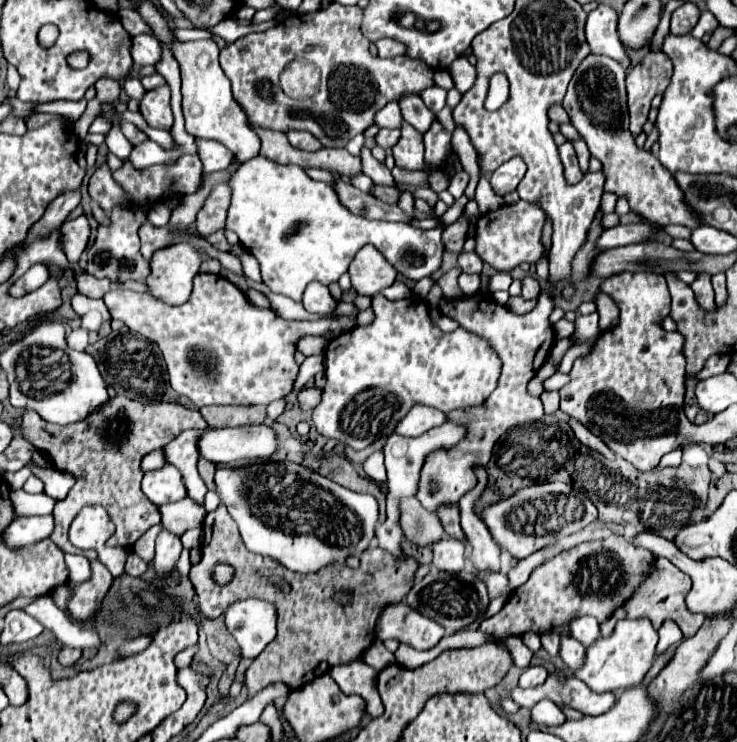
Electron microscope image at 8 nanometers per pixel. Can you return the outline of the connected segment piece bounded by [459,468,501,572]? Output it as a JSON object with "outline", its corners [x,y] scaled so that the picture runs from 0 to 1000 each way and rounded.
{"outline":[[[645,631],[645,639],[650,644],[647,655],[623,674],[626,712],[631,717],[634,741],[636,741],[634,755],[650,771],[677,771],[677,747],[680,747],[680,741],[669,730],[666,720],[661,720],[661,712],[655,709],[655,701],[642,687],[645,677],[650,674],[653,660],[661,652],[661,636],[658,636],[658,631]]]}

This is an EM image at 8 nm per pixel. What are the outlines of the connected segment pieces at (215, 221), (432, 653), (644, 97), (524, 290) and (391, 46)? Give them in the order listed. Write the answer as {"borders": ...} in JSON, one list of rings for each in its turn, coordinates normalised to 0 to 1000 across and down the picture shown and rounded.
{"borders":[[[[308,248],[289,251],[284,267],[278,270],[275,280],[267,288],[267,296],[265,296],[267,313],[273,313],[275,318],[284,318],[303,310],[311,272],[313,272],[313,253]]],[[[601,860],[590,873],[577,876],[577,879],[569,879],[569,876],[552,871],[552,868],[541,868],[541,873],[536,879],[536,892],[541,898],[547,898],[547,900],[558,900],[560,903],[560,900],[569,900],[569,898],[585,892],[588,887],[593,887],[601,876],[607,876],[607,860]]],[[[881,70],[853,100],[851,100],[851,143],[853,143],[853,178],[859,181],[859,186],[864,186],[870,181],[870,170],[878,162],[881,154],[881,143],[889,127],[900,127],[910,111],[910,100],[913,100],[913,86],[910,81],[900,73],[900,70]]],[[[712,372],[710,377],[707,377],[707,399],[712,402],[712,404],[723,404],[723,402],[729,402],[731,399],[731,391],[734,391],[734,385],[731,385],[731,380],[723,375],[723,372]]],[[[520,51],[520,54],[512,54],[509,62],[512,62],[517,78],[533,78],[533,75],[544,75],[544,73],[550,73],[550,62],[547,62],[544,57],[539,57],[539,54]]]]}

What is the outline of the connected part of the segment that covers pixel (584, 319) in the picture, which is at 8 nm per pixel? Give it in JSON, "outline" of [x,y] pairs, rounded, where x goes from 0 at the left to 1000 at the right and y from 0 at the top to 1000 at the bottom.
{"outline":[[[810,420],[796,423],[796,426],[783,426],[780,437],[783,437],[783,445],[780,445],[777,453],[780,453],[783,464],[788,464],[788,461],[794,461],[794,458],[799,458],[799,456],[805,456],[805,453],[810,453],[810,447],[813,447]]]}

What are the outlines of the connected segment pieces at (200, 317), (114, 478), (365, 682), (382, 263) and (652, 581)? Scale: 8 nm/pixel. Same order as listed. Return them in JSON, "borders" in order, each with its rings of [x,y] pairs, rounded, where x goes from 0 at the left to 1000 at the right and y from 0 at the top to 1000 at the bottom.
{"borders":[[[[267,369],[259,399],[246,412],[227,412],[210,407],[210,402],[199,402],[197,394],[180,391],[151,391],[140,399],[140,407],[151,423],[151,431],[164,431],[178,447],[213,461],[227,491],[227,501],[232,501],[232,523],[243,534],[256,536],[267,550],[284,544],[368,544],[370,539],[387,536],[398,526],[406,504],[406,493],[398,482],[403,461],[414,453],[438,453],[441,458],[452,458],[465,447],[452,442],[463,439],[463,431],[468,431],[471,445],[482,439],[482,426],[411,434],[384,431],[370,418],[343,415],[332,396],[297,369]]],[[[156,534],[140,547],[134,547],[129,555],[123,555],[115,566],[102,569],[96,574],[69,574],[66,569],[58,569],[53,558],[37,553],[31,558],[28,569],[28,588],[39,593],[47,606],[58,609],[72,631],[83,636],[94,636],[102,642],[102,655],[96,658],[96,666],[91,666],[88,674],[80,674],[75,679],[72,695],[75,695],[75,714],[69,720],[69,728],[85,741],[88,747],[113,747],[123,757],[123,779],[118,784],[102,787],[96,795],[96,803],[91,809],[91,822],[102,833],[121,833],[134,809],[145,801],[153,776],[148,768],[132,755],[132,744],[113,744],[96,736],[94,730],[94,709],[104,690],[118,679],[137,679],[145,687],[151,704],[156,706],[156,720],[148,733],[179,737],[183,728],[197,720],[202,712],[218,704],[214,683],[205,679],[197,666],[191,663],[191,617],[213,604],[221,604],[227,596],[237,593],[248,580],[278,580],[281,569],[270,558],[270,553],[256,553],[246,544],[227,544],[227,542],[186,542],[175,539],[172,534]]],[[[493,889],[460,895],[446,903],[446,911],[460,922],[468,935],[487,935],[495,943],[495,962],[512,968],[520,962],[520,946],[509,927],[512,903],[498,898]]],[[[495,332],[476,353],[474,372],[476,385],[484,396],[506,399],[531,385],[539,375],[539,367],[531,356],[525,356],[525,350],[520,350],[520,345],[506,332]]],[[[889,752],[889,760],[886,760],[886,765],[883,765],[883,774],[878,774],[878,779],[862,792],[862,798],[856,801],[856,806],[848,809],[848,811],[829,827],[829,833],[824,833],[821,838],[813,841],[815,857],[829,854],[829,849],[834,846],[834,838],[837,838],[837,836],[845,836],[845,833],[867,833],[867,830],[881,833],[889,849],[891,849],[902,836],[913,836],[916,841],[921,841],[921,846],[924,846],[924,852],[927,852],[927,860],[943,857],[943,852],[946,852],[948,844],[954,841],[957,830],[954,830],[954,827],[940,827],[940,825],[932,822],[932,817],[929,817],[929,803],[935,801],[935,795],[938,795],[938,779],[935,779],[932,774],[927,774],[919,763],[910,763],[910,757],[905,757],[902,752]]]]}

